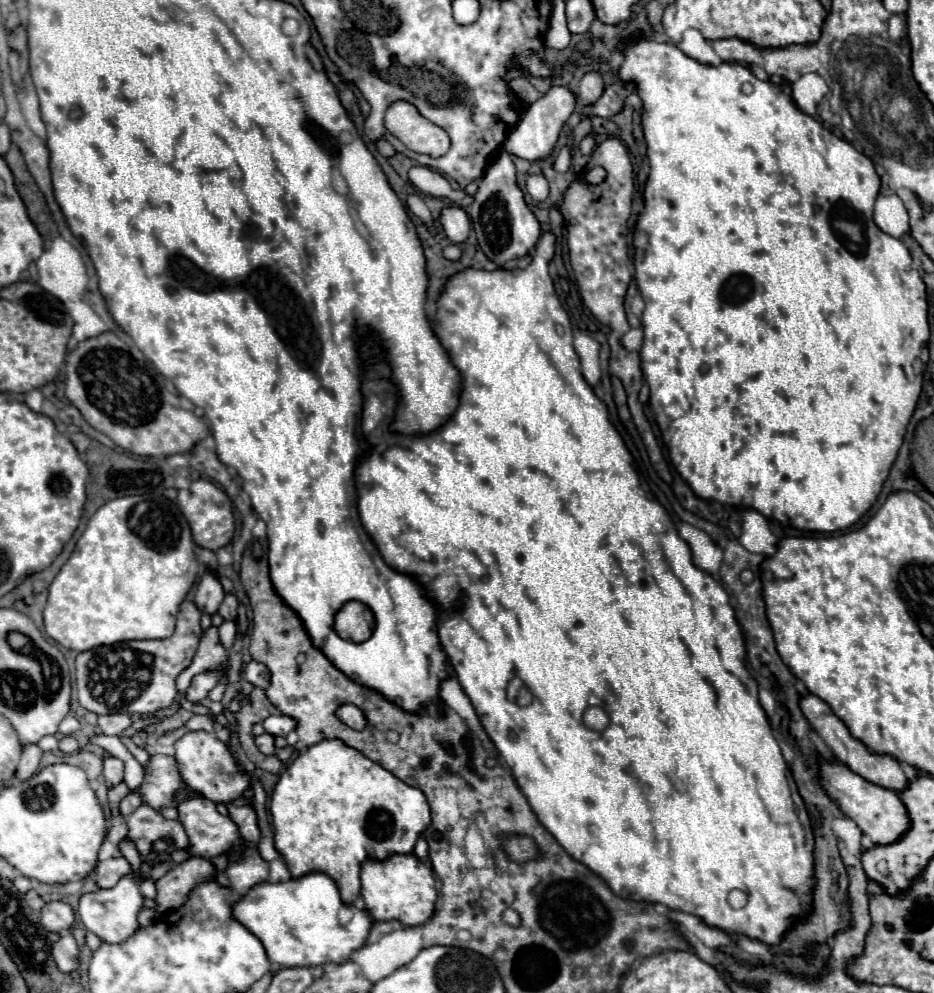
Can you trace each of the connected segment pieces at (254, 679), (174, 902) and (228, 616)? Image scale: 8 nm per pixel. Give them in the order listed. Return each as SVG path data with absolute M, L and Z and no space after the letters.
M252 660L252 662L246 664L246 668L244 668L244 678L246 678L250 684L266 690L266 688L268 688L268 680L270 680L270 672L268 672L268 668L266 668L264 664Z
M194 856L182 864L176 864L164 878L156 882L156 912L168 914L170 910L180 908L196 884L214 880L214 876L216 870L206 858Z
M228 594L228 596L224 598L224 602L220 604L220 608L218 608L218 614L220 614L224 620L236 620L236 608L238 608L236 596Z

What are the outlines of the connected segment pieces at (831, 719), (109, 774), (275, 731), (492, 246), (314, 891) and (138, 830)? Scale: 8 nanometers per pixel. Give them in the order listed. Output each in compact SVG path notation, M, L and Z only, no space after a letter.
M808 692L808 694L800 696L800 710L804 712L806 720L812 724L812 728L816 730L816 734L828 744L828 748L832 750L832 754L834 754L842 764L846 764L852 772L856 772L858 776L866 778L866 780L872 782L872 784L878 784L878 786L882 786L882 788L888 788L888 790L898 790L898 792L900 792L902 788L908 786L908 778L904 776L904 772L902 772L898 760L892 758L892 756L888 756L888 754L874 754L874 752L870 752L860 740L856 740L856 738L850 734L850 730L846 728L846 724L830 710L830 706L828 706L824 700L820 700L818 696L814 696L814 694Z
M108 756L108 758L102 760L102 764L104 764L102 774L104 774L104 778L106 778L106 784L108 784L108 786L120 784L120 782L122 782L122 774L124 774L124 764L122 764L122 760L118 760L118 758L114 758L114 756Z
M284 714L268 716L262 724L264 724L264 730L272 736L286 736L288 732L292 732L296 728L296 720L292 716L284 716Z
M498 150L494 156L490 156L486 172L478 184L474 202L470 206L470 220L478 236L480 248L490 260L500 266L512 258L526 256L530 248L534 248L534 244L538 242L542 234L540 224L524 202L524 192L516 182L516 166L508 152Z
M312 872L302 878L294 878L288 882L262 882L254 886L244 898L240 898L234 904L234 918L244 924L266 948L268 958L274 964L280 964L282 968L292 966L320 966L320 964L342 964L344 960L350 960L350 956L360 950L366 944L368 932L374 924L372 916L366 910L358 910L354 904L348 906L342 902L336 882L324 874L324 872Z
M150 806L136 808L130 816L126 816L128 824L128 838L136 842L136 848L142 856L148 856L152 844L162 838L174 840L176 848L188 848L188 836L184 826L176 820L166 820Z

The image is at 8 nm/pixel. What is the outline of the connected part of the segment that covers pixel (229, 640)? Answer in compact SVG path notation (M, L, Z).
M224 622L220 628L220 642L224 644L224 648L228 650L232 644L234 644L234 638L236 638L236 624L234 622Z

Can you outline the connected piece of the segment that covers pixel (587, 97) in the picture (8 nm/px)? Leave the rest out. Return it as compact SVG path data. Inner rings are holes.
M596 70L586 72L580 80L580 86L578 86L578 102L592 104L600 98L602 92L604 92L604 82L602 82L600 72L596 72Z

